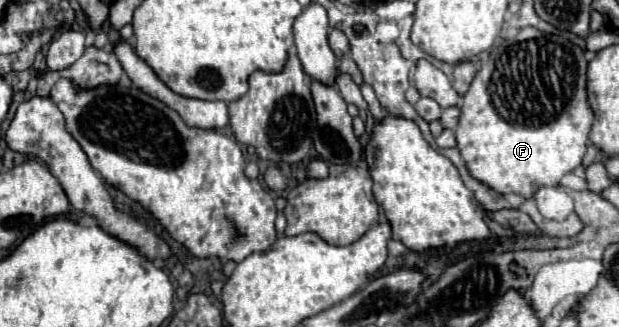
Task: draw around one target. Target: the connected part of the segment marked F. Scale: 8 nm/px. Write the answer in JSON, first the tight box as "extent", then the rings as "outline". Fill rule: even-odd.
{"extent":[455,27,595,199],"outline":[[[523,27],[513,39],[505,39],[489,53],[487,63],[475,75],[463,101],[455,131],[457,147],[471,177],[487,183],[497,193],[517,193],[529,199],[537,187],[559,185],[563,175],[583,163],[595,113],[587,101],[587,59],[583,49],[569,39],[543,33],[535,27]]]}

